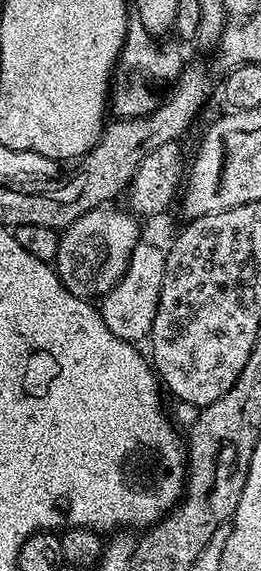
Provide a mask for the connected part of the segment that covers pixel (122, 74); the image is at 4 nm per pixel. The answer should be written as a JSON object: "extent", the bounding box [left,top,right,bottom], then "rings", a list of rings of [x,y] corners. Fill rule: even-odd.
{"extent":[110,19,186,118],"rings":[[[139,19],[129,20],[126,39],[122,51],[116,60],[110,82],[110,109],[117,118],[144,117],[158,108],[166,90],[179,77],[184,69],[186,58],[168,45],[164,53],[160,50],[161,42],[142,27]]]}

